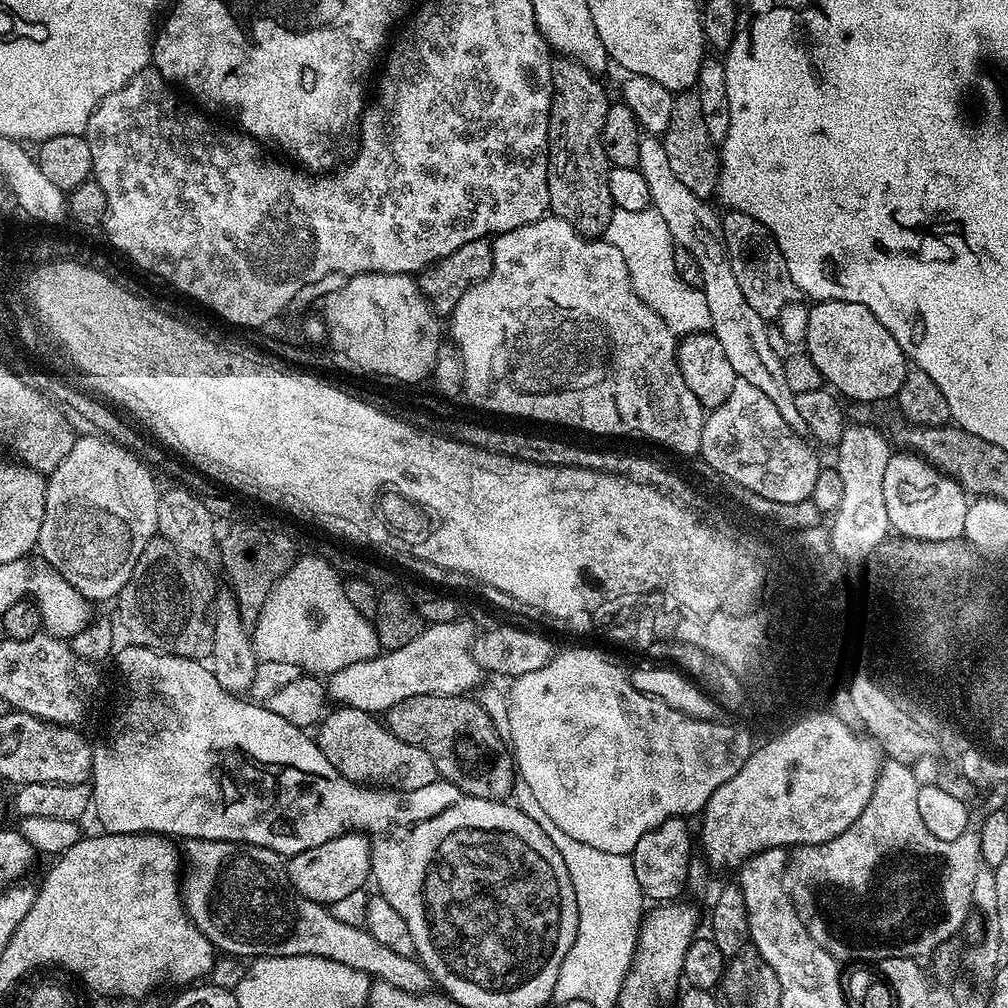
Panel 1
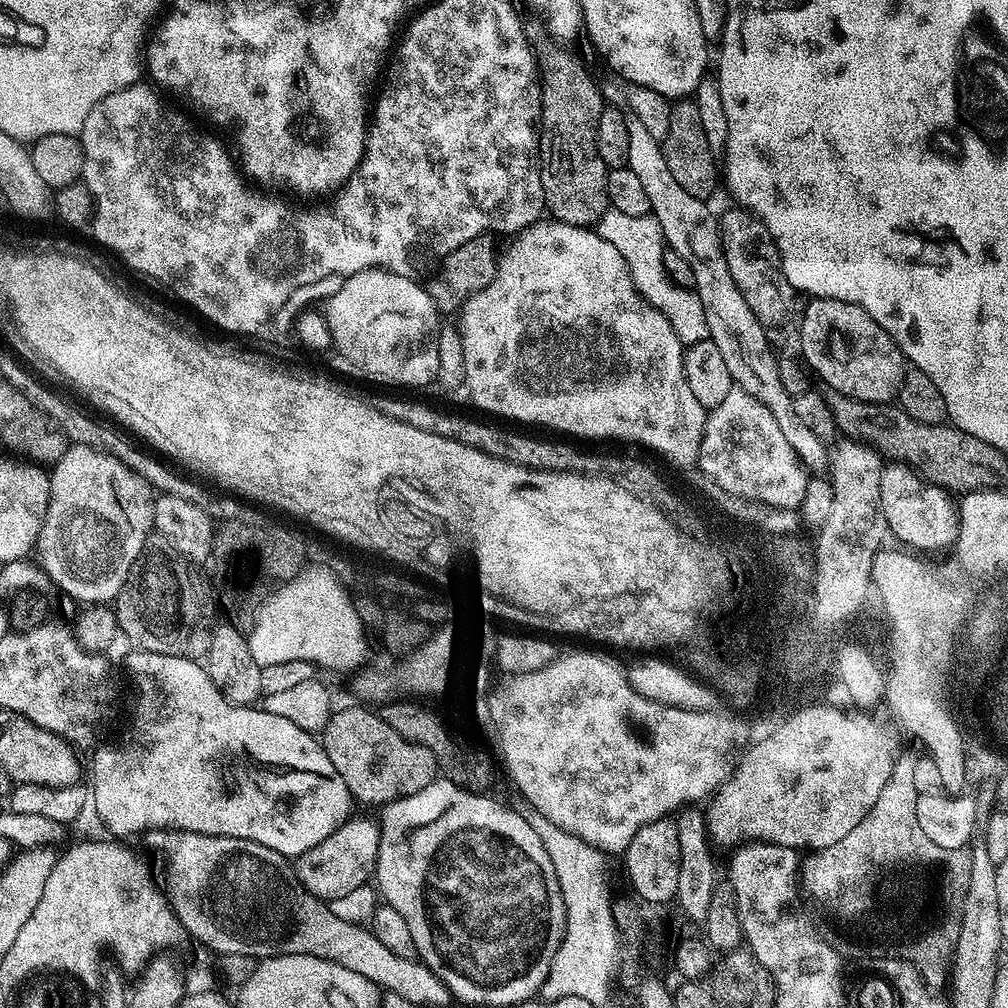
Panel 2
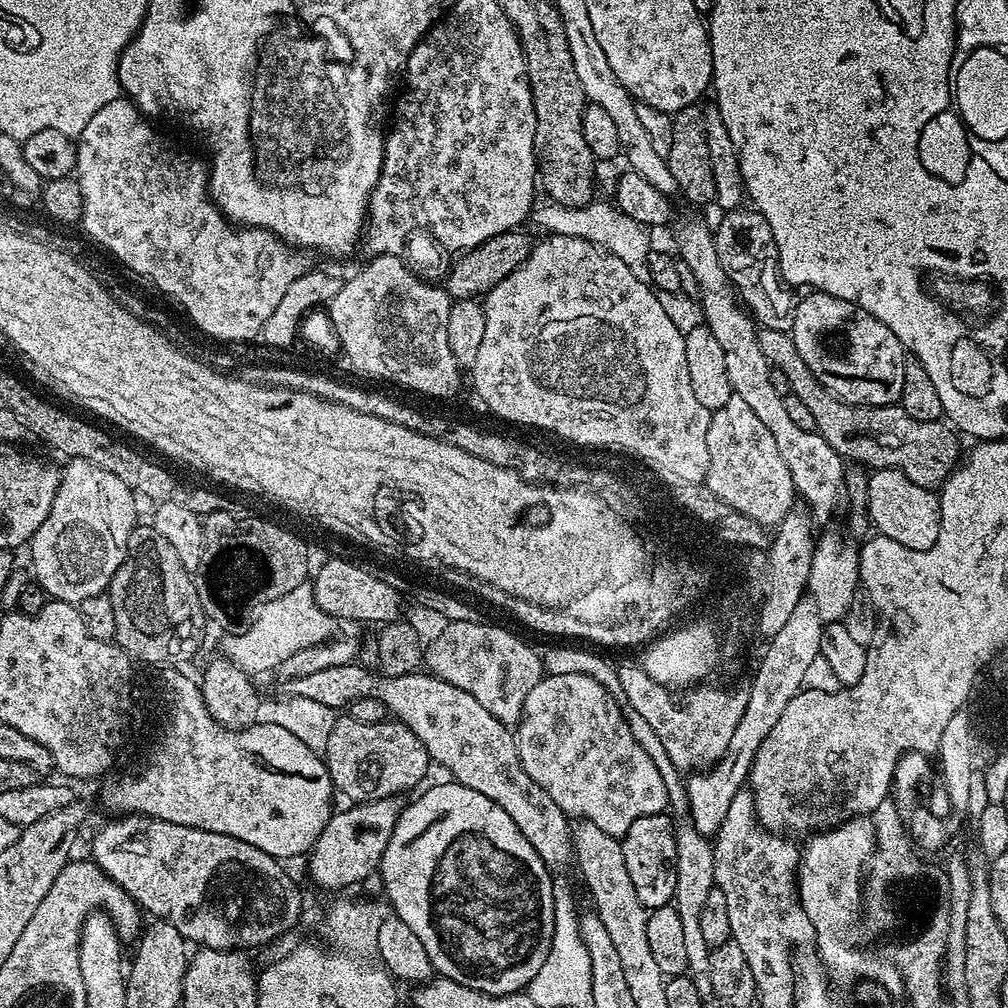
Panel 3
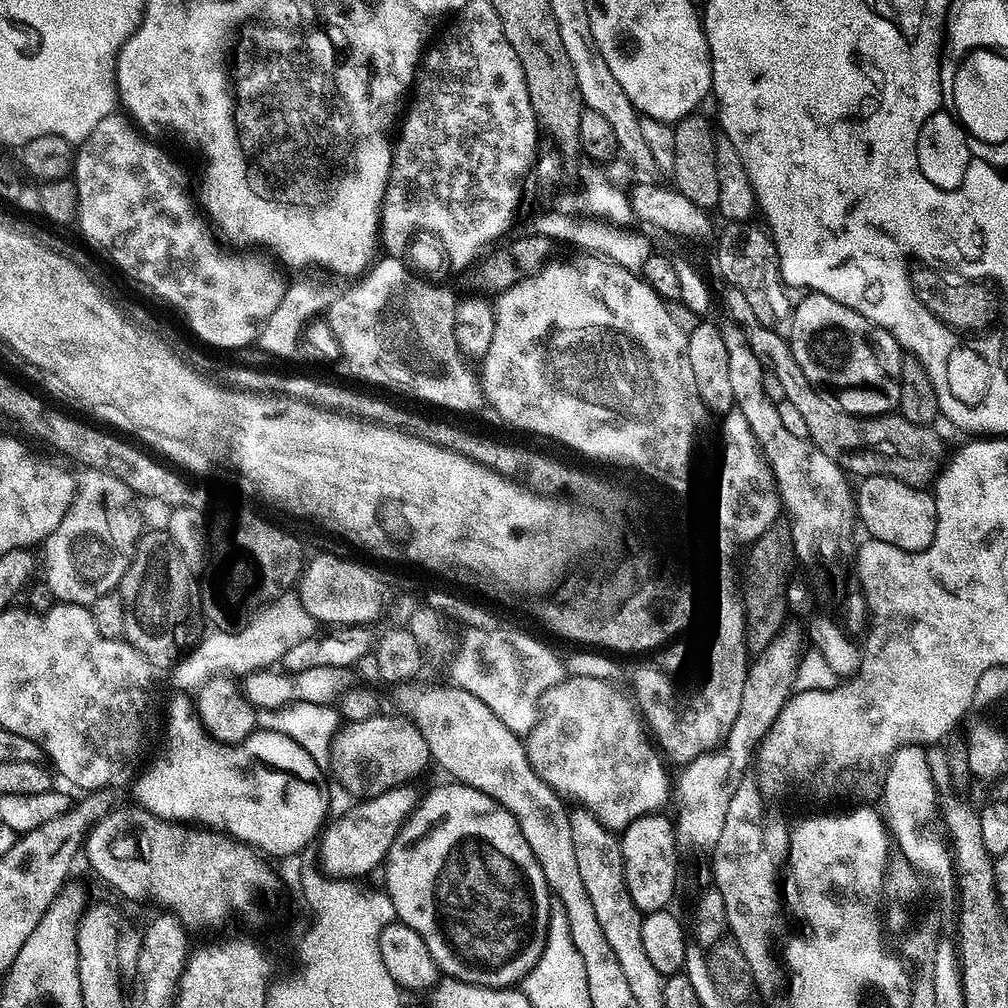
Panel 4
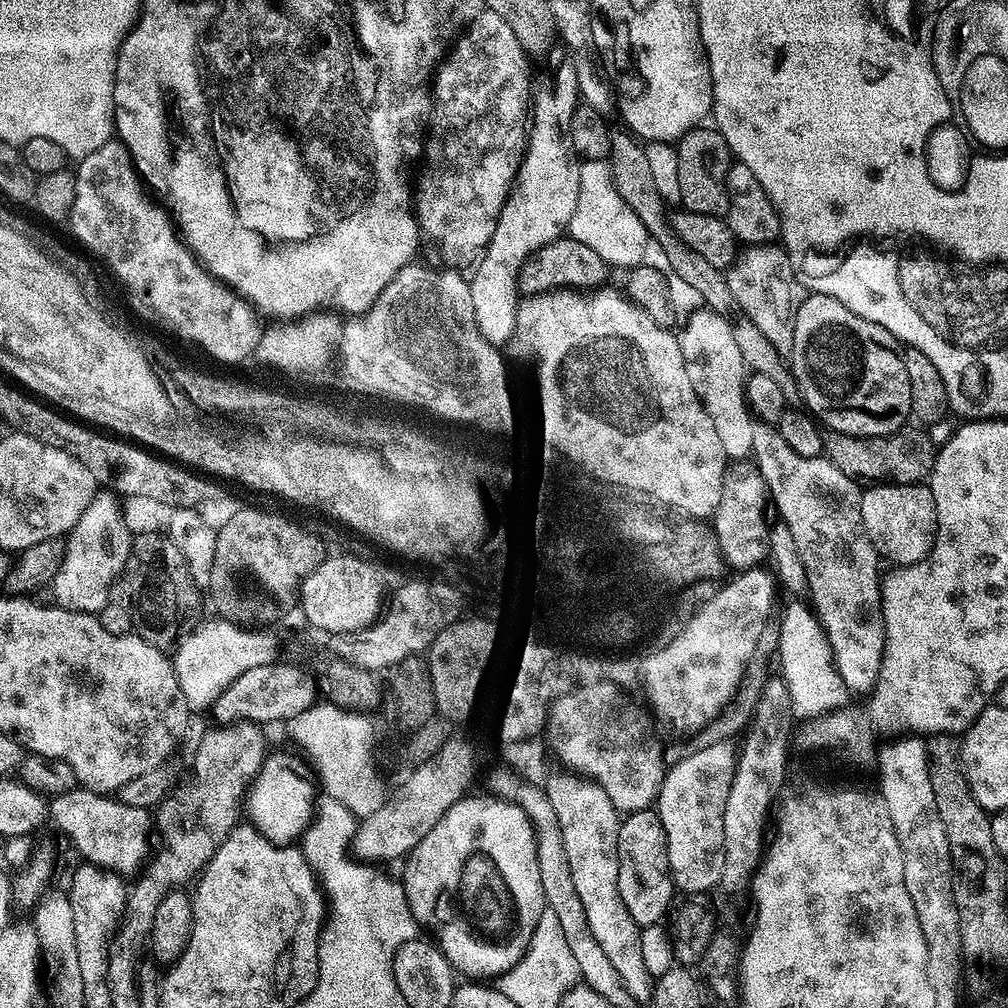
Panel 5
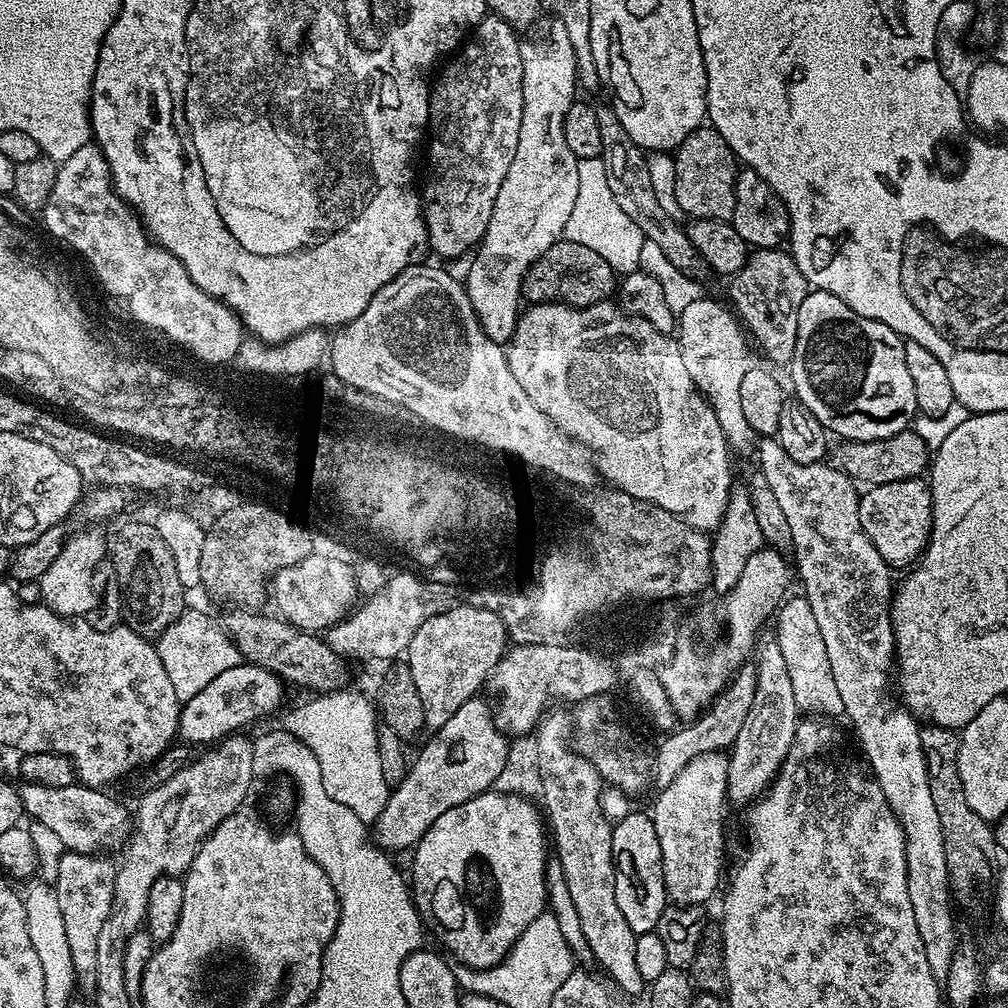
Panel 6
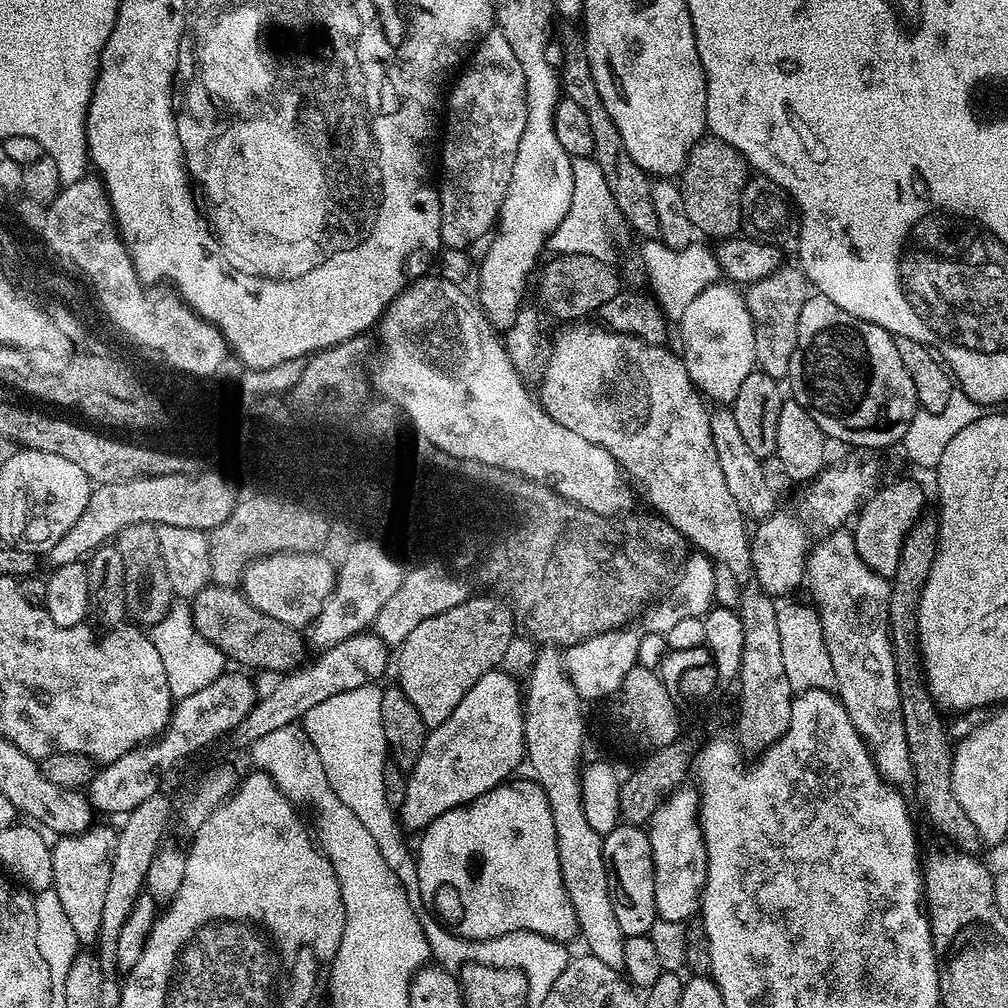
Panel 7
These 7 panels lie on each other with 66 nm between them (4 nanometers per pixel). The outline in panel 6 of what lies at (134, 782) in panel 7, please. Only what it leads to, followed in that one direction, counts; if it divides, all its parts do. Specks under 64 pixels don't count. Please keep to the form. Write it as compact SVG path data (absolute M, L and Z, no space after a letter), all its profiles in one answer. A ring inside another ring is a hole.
M241 662L214 678L180 709L179 739L183 743L206 746L241 731L243 724L268 716L284 700L285 681L275 672L251 662Z

